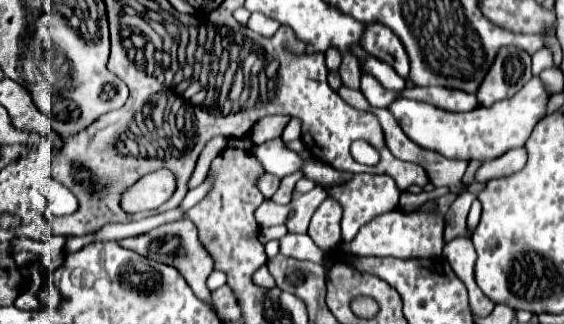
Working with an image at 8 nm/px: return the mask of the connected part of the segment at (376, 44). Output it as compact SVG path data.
M369 23L361 39L361 47L369 55L389 63L403 79L409 79L409 59L405 47L389 27L381 23Z

